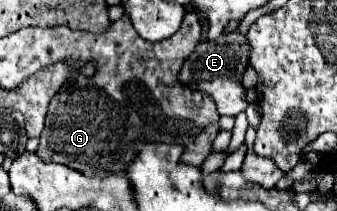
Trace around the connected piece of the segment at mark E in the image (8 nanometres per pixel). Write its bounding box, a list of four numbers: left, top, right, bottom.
[179,30,251,116]

